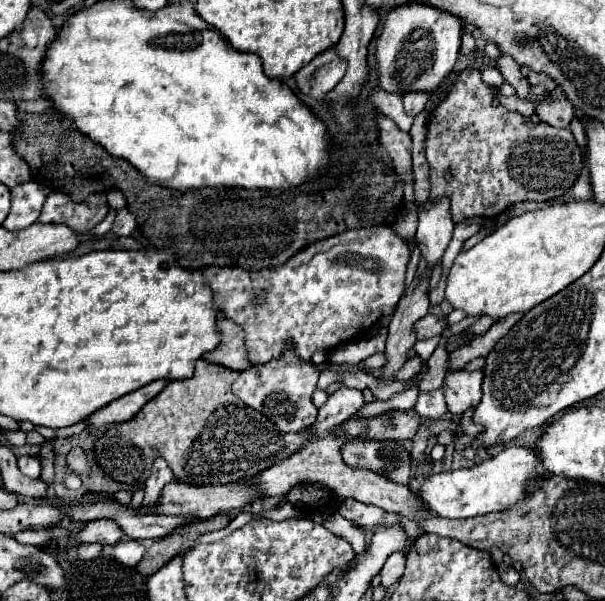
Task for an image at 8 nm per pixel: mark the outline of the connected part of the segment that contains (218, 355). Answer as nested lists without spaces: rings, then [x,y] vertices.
[[[230,319],[218,321],[218,331],[224,335],[218,349],[204,355],[204,361],[218,363],[232,371],[246,371],[252,363],[248,359],[248,351],[244,345],[244,331],[240,325],[232,323]]]

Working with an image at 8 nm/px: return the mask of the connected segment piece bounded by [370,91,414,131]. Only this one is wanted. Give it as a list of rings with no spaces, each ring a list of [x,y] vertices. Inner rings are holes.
[[[376,91],[370,95],[370,99],[376,103],[376,107],[386,115],[390,117],[402,131],[410,131],[412,123],[414,123],[414,117],[410,117],[406,111],[404,111],[404,105],[402,105],[402,93],[386,93],[386,91]]]

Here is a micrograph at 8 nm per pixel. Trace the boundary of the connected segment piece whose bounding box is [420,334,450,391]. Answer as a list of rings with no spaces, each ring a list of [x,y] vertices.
[[[442,335],[440,339],[440,345],[436,347],[436,351],[432,353],[432,357],[428,359],[428,373],[422,377],[420,381],[420,391],[430,391],[434,389],[434,385],[442,385],[448,371],[450,371],[450,365],[448,365],[448,352],[444,349],[444,343],[447,341],[447,335]]]

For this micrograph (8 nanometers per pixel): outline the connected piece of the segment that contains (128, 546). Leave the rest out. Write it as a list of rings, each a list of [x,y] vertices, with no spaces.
[[[130,539],[130,541],[124,541],[124,543],[118,543],[116,547],[104,547],[104,555],[106,557],[112,557],[116,561],[120,561],[122,565],[126,567],[136,567],[144,555],[144,545]]]

